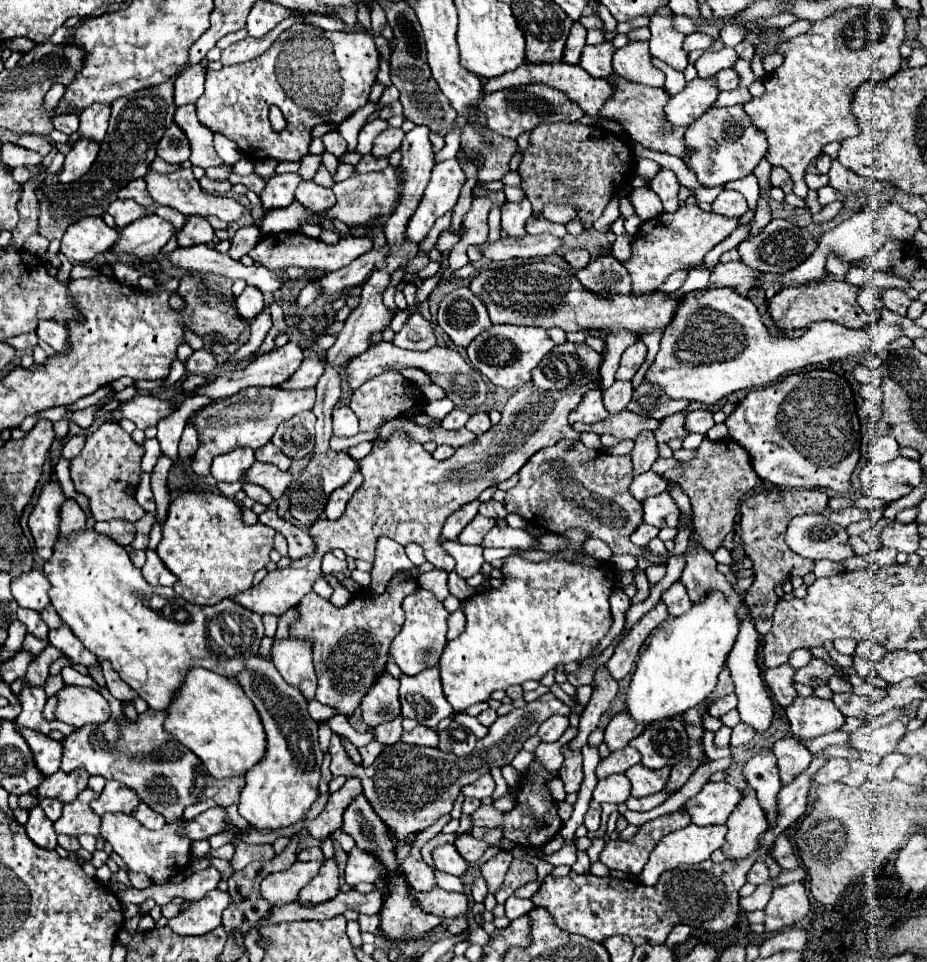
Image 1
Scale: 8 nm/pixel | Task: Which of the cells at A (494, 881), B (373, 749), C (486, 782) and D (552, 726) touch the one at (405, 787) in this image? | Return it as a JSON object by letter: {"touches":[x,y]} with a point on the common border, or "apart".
{"A":"apart","B":{"touches":[375,758]},"C":{"touches":[473,782]},"D":{"touches":[549,717]}}

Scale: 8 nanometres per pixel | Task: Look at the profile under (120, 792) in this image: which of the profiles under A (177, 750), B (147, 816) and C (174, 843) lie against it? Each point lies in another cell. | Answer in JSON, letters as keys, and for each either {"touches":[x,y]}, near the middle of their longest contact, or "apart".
{"A":{"touches":[127,787]},"B":{"touches":[135,807]},"C":{"touches":[116,813]}}

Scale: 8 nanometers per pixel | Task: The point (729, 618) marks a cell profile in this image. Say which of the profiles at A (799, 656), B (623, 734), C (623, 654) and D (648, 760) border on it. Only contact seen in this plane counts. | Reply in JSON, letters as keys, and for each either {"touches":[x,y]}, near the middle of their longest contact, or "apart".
{"A":"apart","B":{"touches":[633,720]},"C":{"touches":[637,658]},"D":{"touches":[661,720]}}

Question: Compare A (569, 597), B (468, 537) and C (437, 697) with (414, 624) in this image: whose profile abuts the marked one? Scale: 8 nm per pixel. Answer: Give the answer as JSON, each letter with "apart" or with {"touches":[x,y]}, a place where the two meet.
{"A":{"touches":[441,654]},"B":"apart","C":{"touches":[420,671]}}

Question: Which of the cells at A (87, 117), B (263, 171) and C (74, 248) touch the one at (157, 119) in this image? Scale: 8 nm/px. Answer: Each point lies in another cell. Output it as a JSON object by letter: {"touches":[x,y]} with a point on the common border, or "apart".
{"A":{"touches":[108,124]},"B":"apart","C":{"touches":[76,221]}}

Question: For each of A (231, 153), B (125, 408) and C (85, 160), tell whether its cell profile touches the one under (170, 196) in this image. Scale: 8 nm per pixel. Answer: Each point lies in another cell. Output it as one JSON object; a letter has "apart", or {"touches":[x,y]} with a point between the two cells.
{"A":"apart","B":"apart","C":"apart"}

